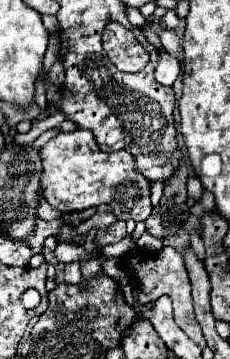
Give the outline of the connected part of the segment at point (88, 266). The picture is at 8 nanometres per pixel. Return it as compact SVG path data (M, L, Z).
M97 259L81 261L79 265L81 265L81 271L83 271L83 283L81 285L85 285L85 279L89 279L89 277L93 277L93 275L97 275L101 271L101 261L97 261Z

